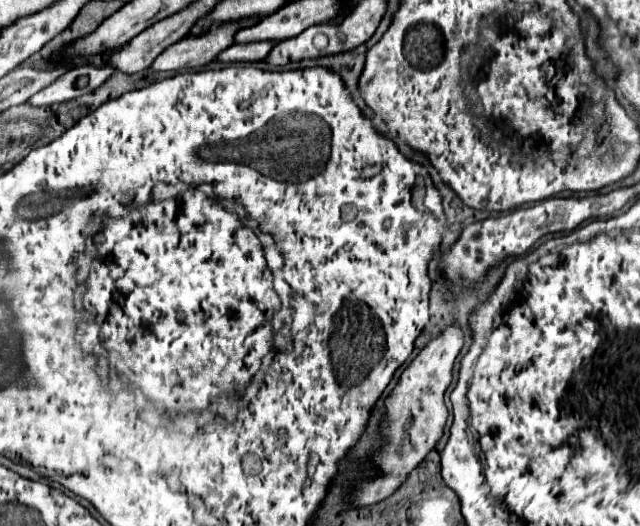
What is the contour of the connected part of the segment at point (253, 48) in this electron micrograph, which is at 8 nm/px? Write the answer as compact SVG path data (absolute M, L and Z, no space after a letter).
M278 41L234 43L232 47L228 47L228 51L222 51L218 55L218 59L226 61L226 63L242 63L242 61L252 61L254 63L254 61L264 61L276 43Z

